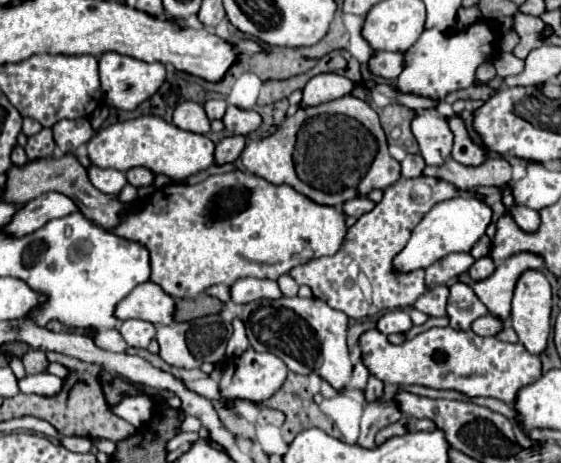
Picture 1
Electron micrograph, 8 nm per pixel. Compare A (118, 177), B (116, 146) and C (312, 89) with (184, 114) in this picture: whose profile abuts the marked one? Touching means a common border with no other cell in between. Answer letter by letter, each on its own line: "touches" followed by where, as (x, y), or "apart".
A: apart
B: touches (186, 130)
C: apart

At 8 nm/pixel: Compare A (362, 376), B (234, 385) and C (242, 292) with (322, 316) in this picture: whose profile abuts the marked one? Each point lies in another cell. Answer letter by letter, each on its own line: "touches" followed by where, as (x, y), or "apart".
A: touches (352, 368)
B: touches (272, 353)
C: touches (262, 298)

